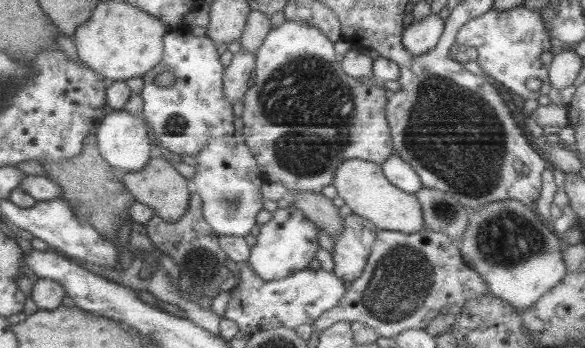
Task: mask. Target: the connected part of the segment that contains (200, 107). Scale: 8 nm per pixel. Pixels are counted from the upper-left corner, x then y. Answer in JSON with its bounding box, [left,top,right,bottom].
[142,30,236,157]

